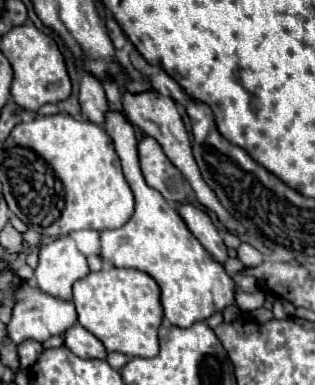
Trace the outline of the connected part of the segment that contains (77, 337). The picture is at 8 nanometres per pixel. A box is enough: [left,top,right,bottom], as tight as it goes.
[64,323,108,359]

